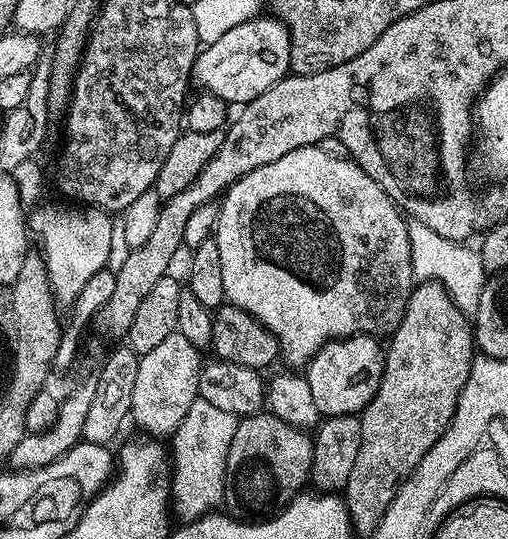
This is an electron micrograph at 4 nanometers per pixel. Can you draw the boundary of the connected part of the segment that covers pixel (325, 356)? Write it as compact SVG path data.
M353 334L351 338L338 338L334 342L324 344L320 352L304 368L304 377L308 380L308 388L312 388L312 397L319 415L331 418L345 414L361 415L366 405L376 396L376 388L380 388L382 373L386 367L384 346L373 334Z

